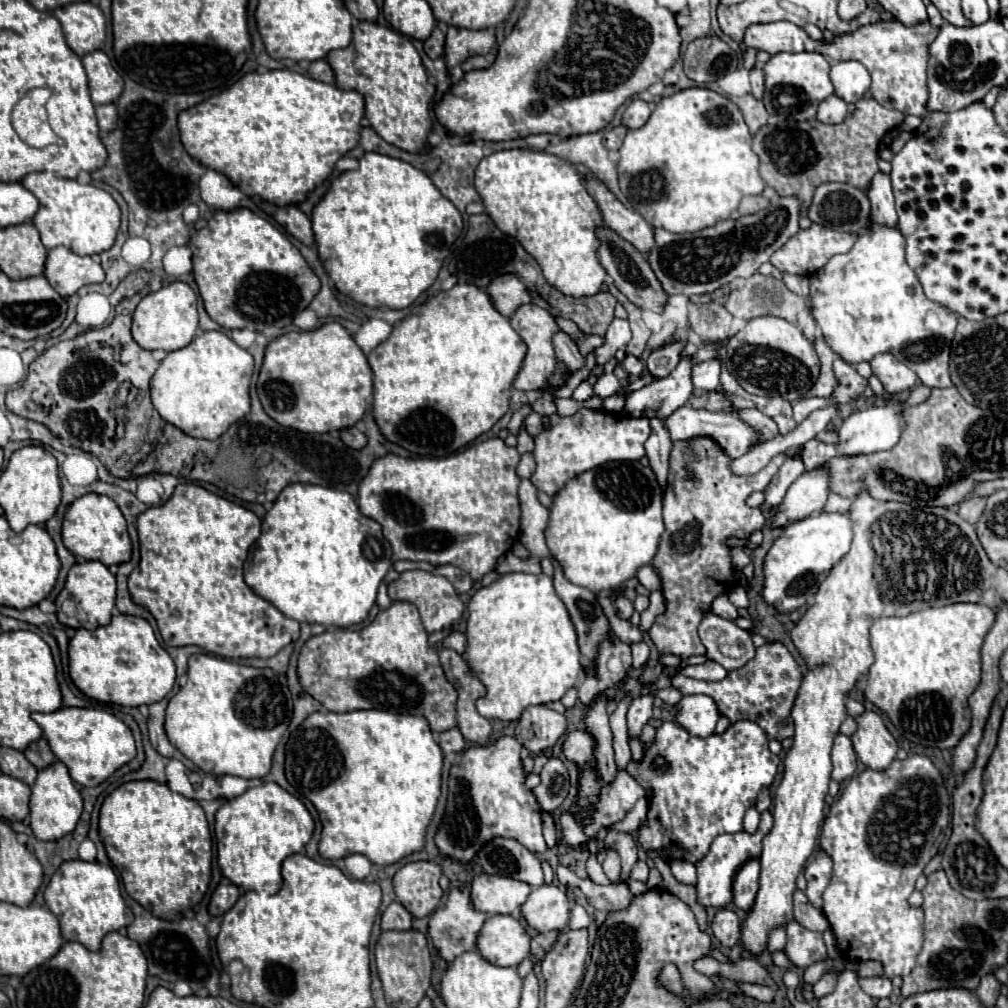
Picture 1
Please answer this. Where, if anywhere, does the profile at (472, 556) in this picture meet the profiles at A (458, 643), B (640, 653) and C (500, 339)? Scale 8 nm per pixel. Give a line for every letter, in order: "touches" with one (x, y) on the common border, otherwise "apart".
A: apart
B: apart
C: touches (451, 453)

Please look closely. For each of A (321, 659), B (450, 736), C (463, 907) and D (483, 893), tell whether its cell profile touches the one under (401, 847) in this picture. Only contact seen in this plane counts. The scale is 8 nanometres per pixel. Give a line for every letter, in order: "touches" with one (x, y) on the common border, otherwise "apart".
A: touches (386, 710)
B: touches (439, 745)
C: apart
D: apart

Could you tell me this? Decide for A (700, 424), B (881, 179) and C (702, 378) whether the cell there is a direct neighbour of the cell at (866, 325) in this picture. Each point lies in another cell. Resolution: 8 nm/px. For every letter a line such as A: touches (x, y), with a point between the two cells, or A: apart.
A: apart
B: touches (883, 224)
C: apart

